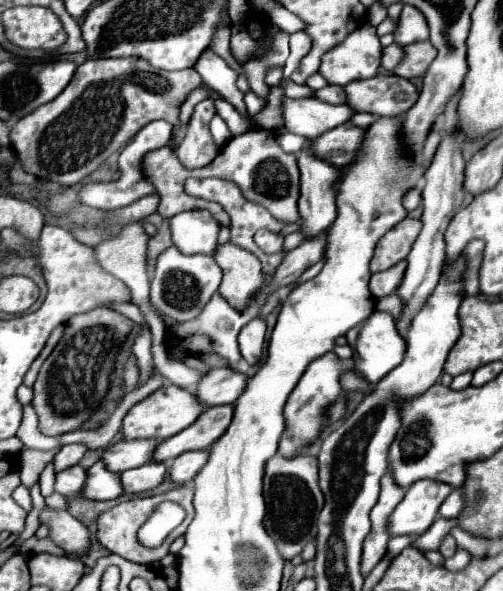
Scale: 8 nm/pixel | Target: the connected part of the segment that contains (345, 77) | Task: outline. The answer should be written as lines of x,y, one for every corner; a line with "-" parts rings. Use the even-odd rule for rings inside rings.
364,23
344,43
330,49
322,57
320,73
330,85
348,85
352,81
370,79
378,73
382,47
376,35
376,27

